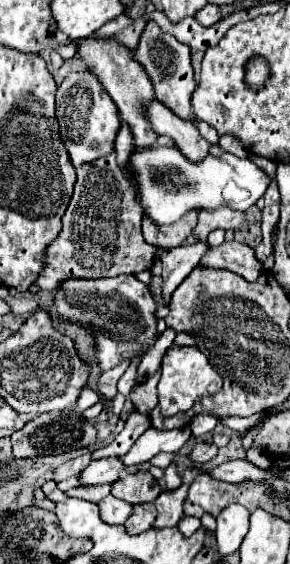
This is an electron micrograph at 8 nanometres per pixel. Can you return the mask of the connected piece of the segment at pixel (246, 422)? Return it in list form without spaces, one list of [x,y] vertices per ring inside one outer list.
[[[263,410],[250,417],[232,416],[220,420],[220,423],[236,431],[246,431],[257,426],[259,423],[267,419],[267,410]]]

